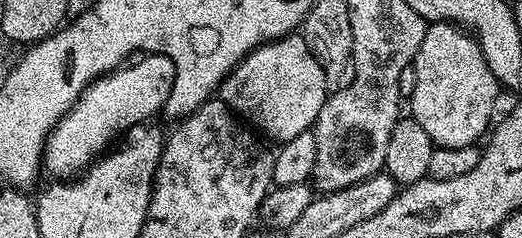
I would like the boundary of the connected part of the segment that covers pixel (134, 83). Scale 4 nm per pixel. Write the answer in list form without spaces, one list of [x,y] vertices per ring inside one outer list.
[[[162,53],[144,54],[137,63],[119,67],[98,77],[81,93],[72,108],[49,133],[42,153],[42,166],[57,181],[79,177],[115,138],[159,113],[175,83],[175,65]]]

